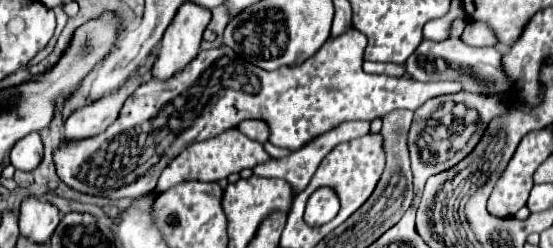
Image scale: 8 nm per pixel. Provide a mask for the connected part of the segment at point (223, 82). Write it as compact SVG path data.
M351 28L339 38L329 38L325 46L305 60L301 66L291 68L279 68L273 72L261 70L249 62L245 62L241 56L237 56L229 46L219 46L213 50L201 50L199 56L179 74L175 74L169 82L149 80L141 84L129 100L123 104L119 118L99 136L79 140L79 142L61 142L55 150L55 166L57 176L73 190L89 194L89 196L103 196L109 200L119 198L139 198L147 192L155 190L157 178L161 170L189 144L201 142L207 138L213 138L221 134L227 128L235 128L241 120L247 118L261 118L269 124L271 136L269 142L279 148L299 150L303 144L313 140L315 136L331 130L333 126L345 122L345 120L365 120L373 122L377 118L383 118L391 110L397 108L409 108L417 110L423 106L429 98L443 96L443 94L455 94L461 90L459 82L415 82L407 78L389 78L389 76L377 76L363 72L363 56L367 48L367 38Z

